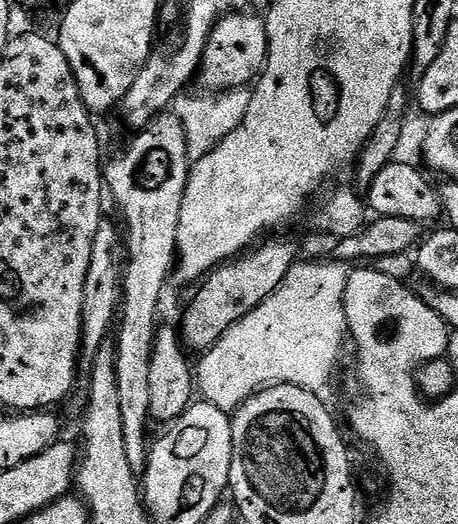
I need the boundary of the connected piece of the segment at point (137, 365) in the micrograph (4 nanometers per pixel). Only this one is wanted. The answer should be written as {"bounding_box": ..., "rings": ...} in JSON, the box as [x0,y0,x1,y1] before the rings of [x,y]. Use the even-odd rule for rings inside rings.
{"bounding_box":[103,111,191,475],"rings":[[[166,111],[150,123],[147,128],[134,132],[133,137],[129,141],[129,146],[114,159],[113,162],[106,164],[103,169],[103,181],[109,189],[113,192],[113,201],[121,208],[121,213],[125,216],[124,228],[127,230],[127,262],[123,267],[122,289],[119,304],[119,326],[115,331],[115,348],[117,350],[117,382],[119,383],[119,404],[123,410],[123,440],[127,446],[127,459],[131,463],[131,471],[138,475],[144,474],[145,464],[149,462],[149,450],[151,448],[151,436],[149,437],[149,425],[151,426],[151,418],[149,412],[151,411],[151,359],[153,358],[153,344],[157,338],[157,330],[159,322],[157,322],[157,312],[161,309],[161,296],[165,293],[165,284],[169,281],[169,276],[174,276],[175,266],[177,264],[177,235],[179,233],[179,211],[183,207],[183,195],[187,187],[187,179],[189,178],[189,170],[191,168],[191,158],[187,151],[187,139],[183,131],[183,123],[172,111]]]}

